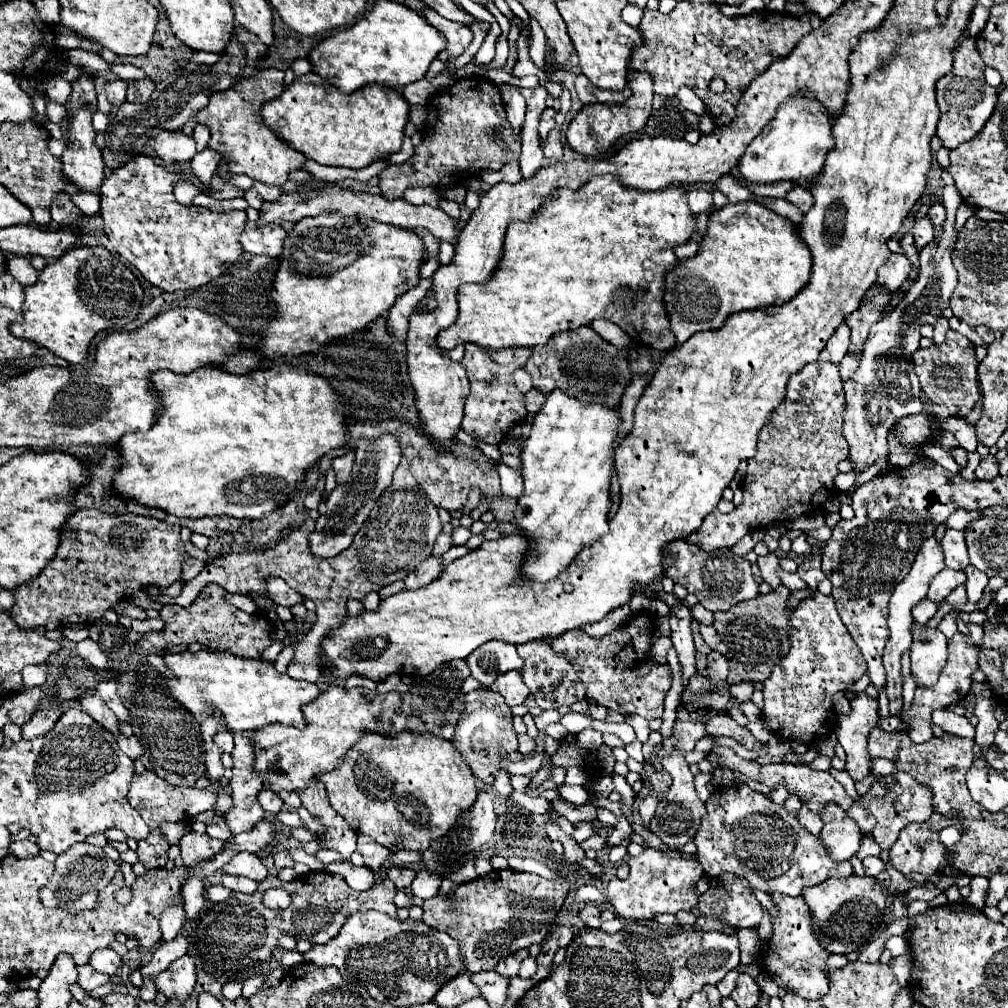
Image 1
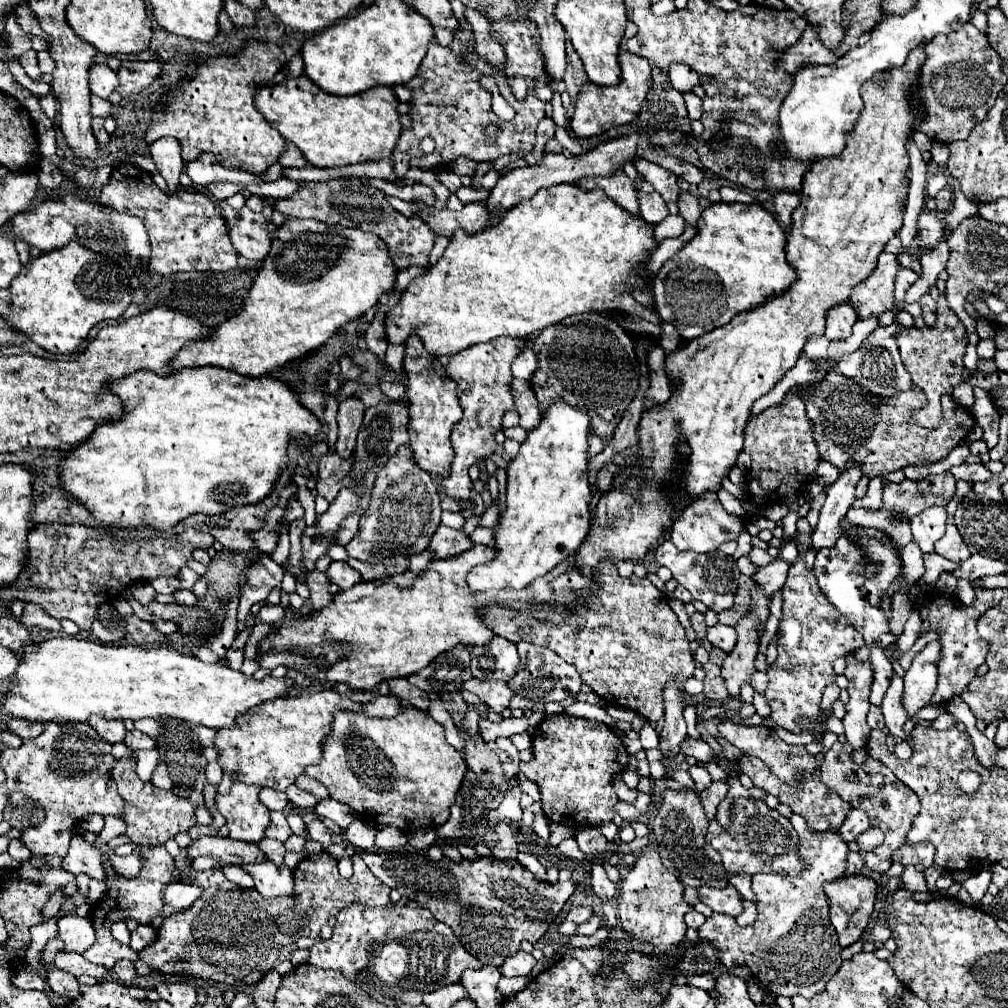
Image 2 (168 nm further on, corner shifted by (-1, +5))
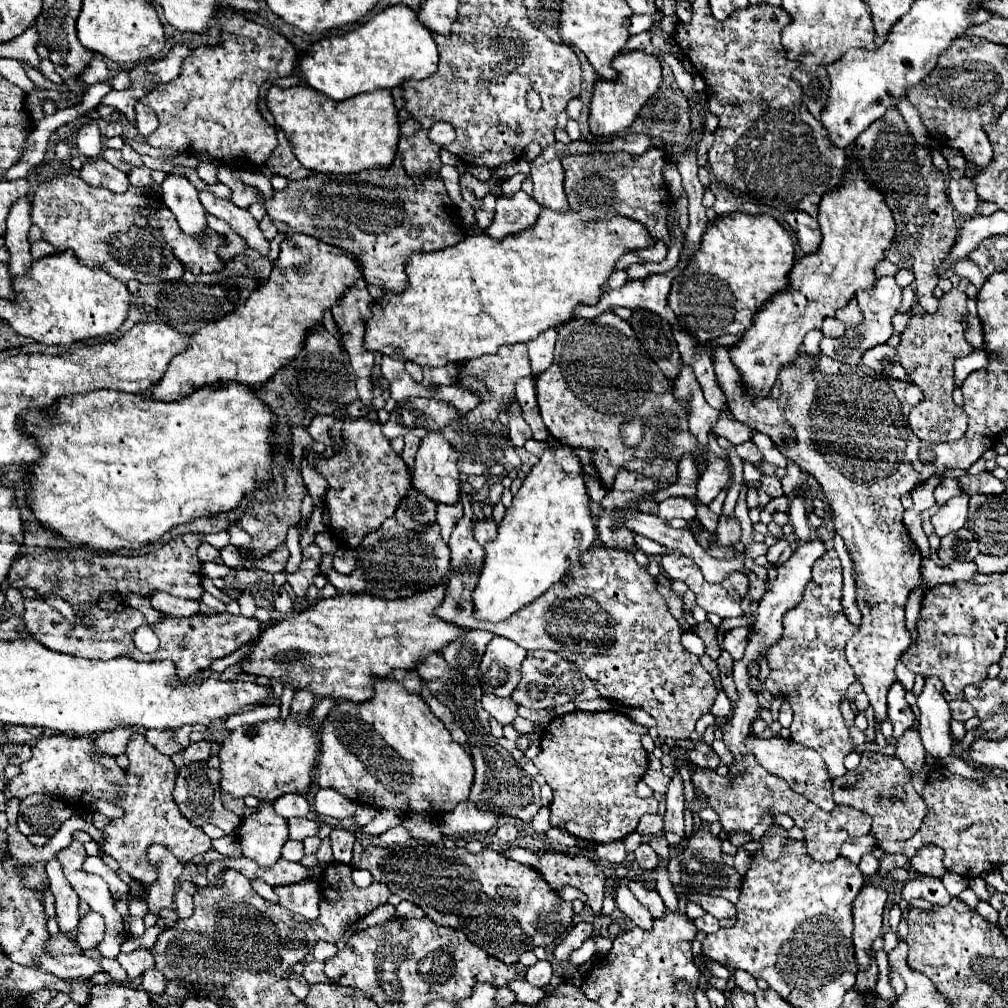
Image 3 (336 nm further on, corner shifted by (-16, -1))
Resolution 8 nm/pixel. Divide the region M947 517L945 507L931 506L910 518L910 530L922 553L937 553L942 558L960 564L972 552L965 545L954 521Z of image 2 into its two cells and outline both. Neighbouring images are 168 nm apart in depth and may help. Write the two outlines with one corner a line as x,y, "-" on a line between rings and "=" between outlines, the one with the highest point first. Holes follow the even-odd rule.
931,506
921,514
910,518
913,539
922,553
934,553
934,546
945,535
948,523
947,510
943,506
=
953,520
948,521
945,535
942,535
942,538
935,543
934,553
939,554
942,558
957,561
959,564
971,556
972,552
965,545

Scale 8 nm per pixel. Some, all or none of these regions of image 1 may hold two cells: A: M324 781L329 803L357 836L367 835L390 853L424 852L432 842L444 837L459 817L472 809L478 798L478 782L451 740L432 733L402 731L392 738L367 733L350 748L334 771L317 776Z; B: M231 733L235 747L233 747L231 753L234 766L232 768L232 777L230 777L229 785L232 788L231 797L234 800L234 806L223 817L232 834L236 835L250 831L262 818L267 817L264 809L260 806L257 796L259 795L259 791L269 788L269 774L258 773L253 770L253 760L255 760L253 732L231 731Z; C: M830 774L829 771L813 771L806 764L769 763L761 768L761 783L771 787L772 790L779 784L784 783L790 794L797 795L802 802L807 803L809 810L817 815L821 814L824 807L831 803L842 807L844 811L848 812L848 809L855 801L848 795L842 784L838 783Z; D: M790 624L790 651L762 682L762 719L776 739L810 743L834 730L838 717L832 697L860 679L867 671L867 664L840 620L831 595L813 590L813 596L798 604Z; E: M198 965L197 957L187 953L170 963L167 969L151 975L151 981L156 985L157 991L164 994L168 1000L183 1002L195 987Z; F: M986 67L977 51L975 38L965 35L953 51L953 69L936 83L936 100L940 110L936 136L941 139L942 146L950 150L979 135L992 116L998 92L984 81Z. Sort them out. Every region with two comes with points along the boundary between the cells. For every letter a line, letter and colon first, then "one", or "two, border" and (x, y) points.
A: one
B: one
C: one
D: one
E: one
F: one

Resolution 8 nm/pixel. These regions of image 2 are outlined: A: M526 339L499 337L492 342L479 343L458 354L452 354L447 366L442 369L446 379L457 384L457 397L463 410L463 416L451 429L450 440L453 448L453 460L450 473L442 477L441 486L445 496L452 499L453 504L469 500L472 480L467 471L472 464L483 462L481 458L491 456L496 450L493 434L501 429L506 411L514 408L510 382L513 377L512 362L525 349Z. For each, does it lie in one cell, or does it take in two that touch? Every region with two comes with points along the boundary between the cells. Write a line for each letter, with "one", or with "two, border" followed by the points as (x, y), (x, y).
A: one

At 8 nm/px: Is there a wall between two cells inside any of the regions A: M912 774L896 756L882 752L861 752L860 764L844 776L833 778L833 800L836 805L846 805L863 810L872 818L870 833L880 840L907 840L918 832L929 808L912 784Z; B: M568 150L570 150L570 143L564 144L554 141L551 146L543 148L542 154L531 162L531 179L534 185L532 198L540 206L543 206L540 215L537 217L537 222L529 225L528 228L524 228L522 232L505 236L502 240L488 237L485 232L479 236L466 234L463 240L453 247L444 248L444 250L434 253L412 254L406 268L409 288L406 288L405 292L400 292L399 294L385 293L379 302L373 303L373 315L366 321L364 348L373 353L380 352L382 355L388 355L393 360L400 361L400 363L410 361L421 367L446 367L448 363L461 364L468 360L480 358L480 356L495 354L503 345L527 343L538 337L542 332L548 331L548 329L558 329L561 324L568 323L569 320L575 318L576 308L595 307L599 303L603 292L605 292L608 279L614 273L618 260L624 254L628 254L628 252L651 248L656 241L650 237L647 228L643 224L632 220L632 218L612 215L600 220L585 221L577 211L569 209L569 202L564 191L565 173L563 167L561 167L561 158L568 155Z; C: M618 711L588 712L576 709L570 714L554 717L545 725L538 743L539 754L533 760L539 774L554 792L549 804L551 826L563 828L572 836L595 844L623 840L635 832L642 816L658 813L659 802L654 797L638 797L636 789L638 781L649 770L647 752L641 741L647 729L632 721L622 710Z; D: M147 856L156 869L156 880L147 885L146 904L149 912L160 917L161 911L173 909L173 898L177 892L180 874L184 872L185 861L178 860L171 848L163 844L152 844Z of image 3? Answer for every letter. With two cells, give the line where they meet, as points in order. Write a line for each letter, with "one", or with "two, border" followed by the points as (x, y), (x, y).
A: one
B: two, border (543, 207), (547, 206), (553, 210), (569, 209)
C: one
D: one

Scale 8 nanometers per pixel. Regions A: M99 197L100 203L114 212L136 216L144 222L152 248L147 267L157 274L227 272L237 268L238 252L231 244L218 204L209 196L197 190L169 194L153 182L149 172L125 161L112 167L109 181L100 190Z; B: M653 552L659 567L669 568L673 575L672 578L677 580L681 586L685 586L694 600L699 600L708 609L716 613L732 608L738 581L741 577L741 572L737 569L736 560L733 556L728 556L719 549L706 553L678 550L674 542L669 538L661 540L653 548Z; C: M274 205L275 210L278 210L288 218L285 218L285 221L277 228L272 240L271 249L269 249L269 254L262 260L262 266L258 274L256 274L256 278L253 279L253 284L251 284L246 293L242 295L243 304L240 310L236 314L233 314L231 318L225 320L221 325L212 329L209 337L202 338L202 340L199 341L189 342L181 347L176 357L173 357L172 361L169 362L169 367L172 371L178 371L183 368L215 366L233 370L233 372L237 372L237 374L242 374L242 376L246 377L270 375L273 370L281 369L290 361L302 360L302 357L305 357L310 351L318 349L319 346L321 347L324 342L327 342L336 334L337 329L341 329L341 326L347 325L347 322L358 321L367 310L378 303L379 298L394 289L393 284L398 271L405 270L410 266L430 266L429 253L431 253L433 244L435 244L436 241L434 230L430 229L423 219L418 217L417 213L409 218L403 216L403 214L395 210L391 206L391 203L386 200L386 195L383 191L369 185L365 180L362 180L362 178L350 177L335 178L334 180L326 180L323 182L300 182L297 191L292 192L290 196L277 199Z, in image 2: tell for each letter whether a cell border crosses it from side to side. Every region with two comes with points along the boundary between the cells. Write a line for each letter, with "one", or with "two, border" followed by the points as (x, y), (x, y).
A: one
B: one
C: two, border (288, 217), (314, 218), (323, 223), (358, 227), (374, 233), (384, 243), (397, 271)

